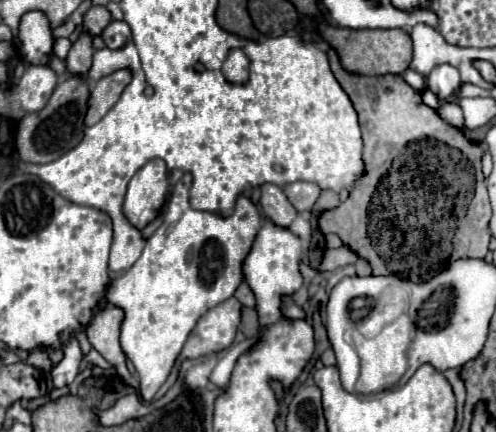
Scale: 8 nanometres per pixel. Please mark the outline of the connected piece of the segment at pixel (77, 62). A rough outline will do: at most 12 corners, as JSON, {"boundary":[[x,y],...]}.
{"boundary":[[81,33],[65,59],[67,71],[85,75],[91,67],[93,43]]}

